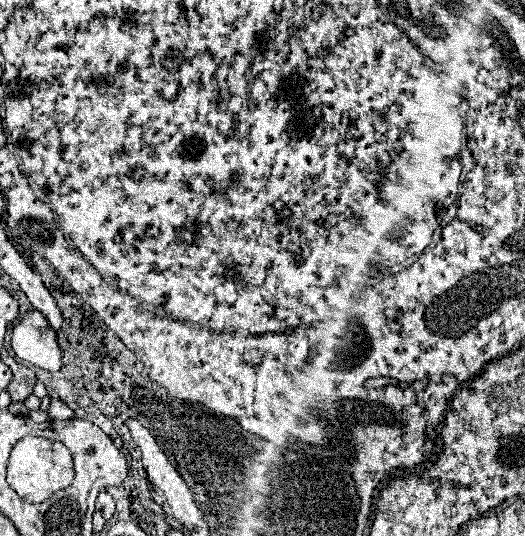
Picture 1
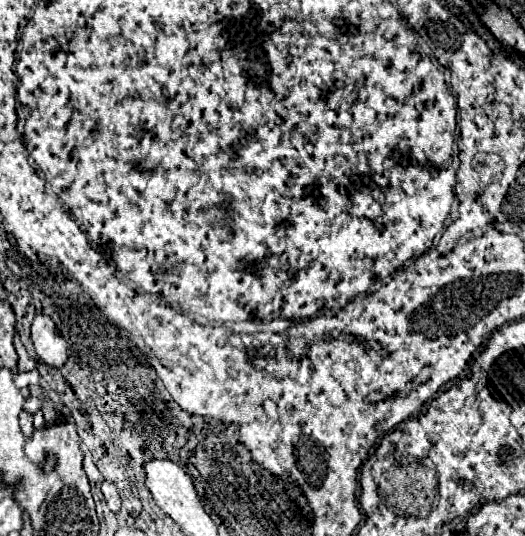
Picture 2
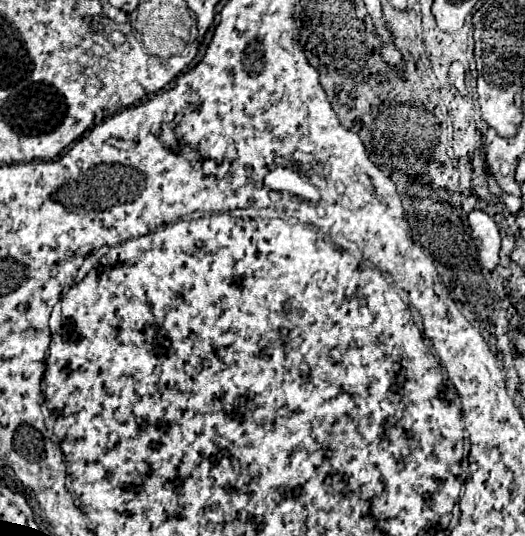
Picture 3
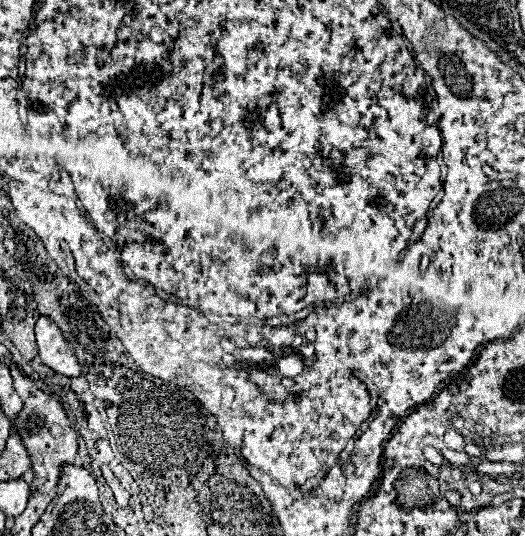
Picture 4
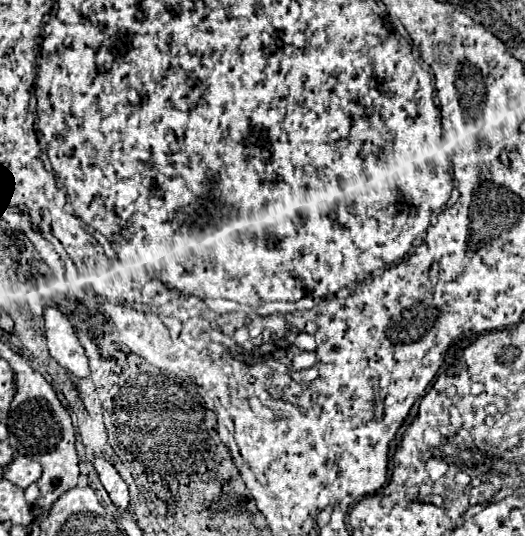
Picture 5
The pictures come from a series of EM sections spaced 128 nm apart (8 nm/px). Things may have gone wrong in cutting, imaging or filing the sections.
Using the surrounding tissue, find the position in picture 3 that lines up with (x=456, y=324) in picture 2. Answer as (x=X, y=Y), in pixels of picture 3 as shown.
(x=85, y=173)

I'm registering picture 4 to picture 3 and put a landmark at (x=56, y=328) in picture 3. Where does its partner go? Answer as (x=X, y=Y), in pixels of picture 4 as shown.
(x=442, y=166)

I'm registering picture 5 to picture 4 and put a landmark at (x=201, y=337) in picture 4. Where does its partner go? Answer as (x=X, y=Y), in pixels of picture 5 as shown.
(x=195, y=329)

